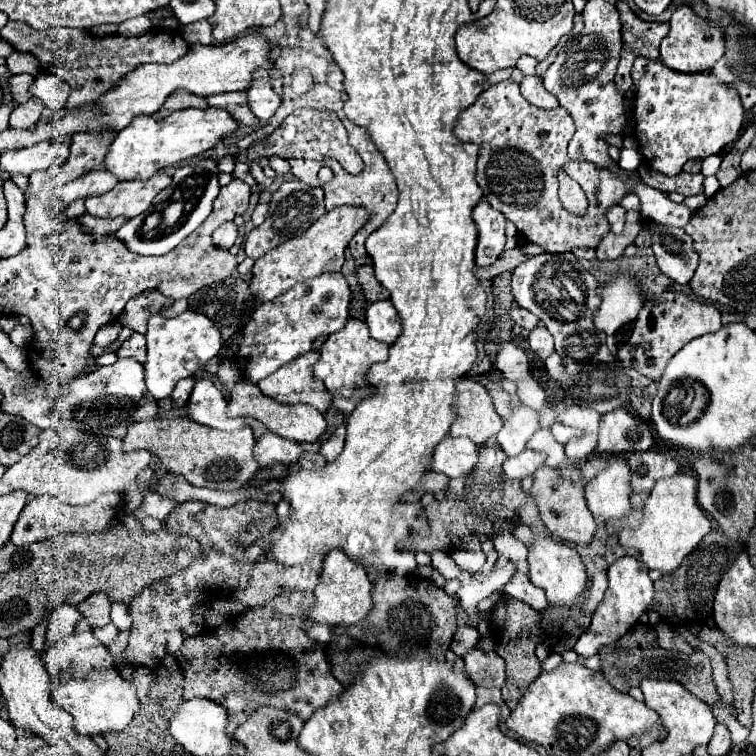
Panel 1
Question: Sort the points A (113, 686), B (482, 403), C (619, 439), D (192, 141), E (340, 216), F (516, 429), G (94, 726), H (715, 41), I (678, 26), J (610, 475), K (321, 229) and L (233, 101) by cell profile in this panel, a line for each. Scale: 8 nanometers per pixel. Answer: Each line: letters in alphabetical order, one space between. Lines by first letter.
A G
B
C
D
E K
F
H I
J
L

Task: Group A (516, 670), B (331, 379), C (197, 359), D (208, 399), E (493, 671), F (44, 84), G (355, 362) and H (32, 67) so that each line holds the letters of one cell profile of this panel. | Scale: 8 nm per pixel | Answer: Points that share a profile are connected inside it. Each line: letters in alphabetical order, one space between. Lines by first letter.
A
B G
C
D
E
F
H

